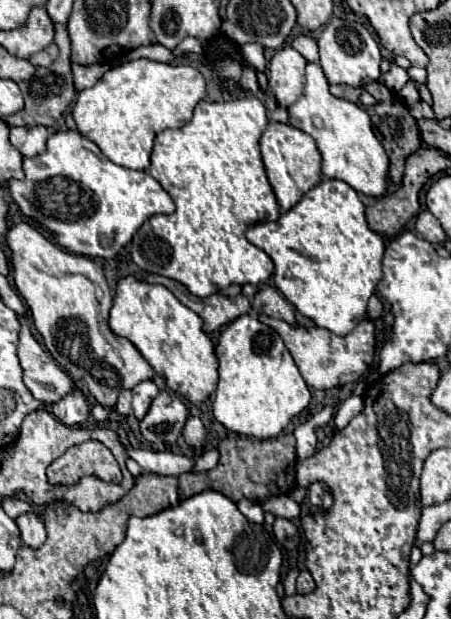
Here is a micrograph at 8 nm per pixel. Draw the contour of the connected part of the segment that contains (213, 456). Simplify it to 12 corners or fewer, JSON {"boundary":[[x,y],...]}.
{"boundary":[[217,446],[197,458],[193,470],[211,470],[219,462]]}

